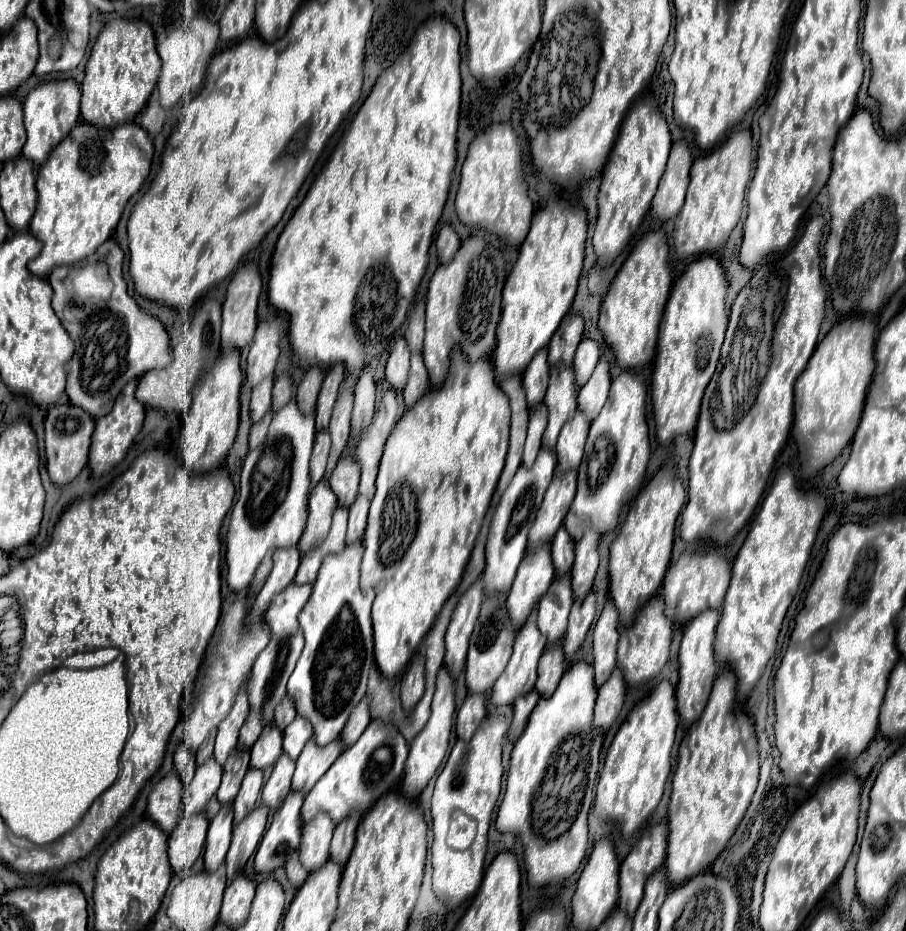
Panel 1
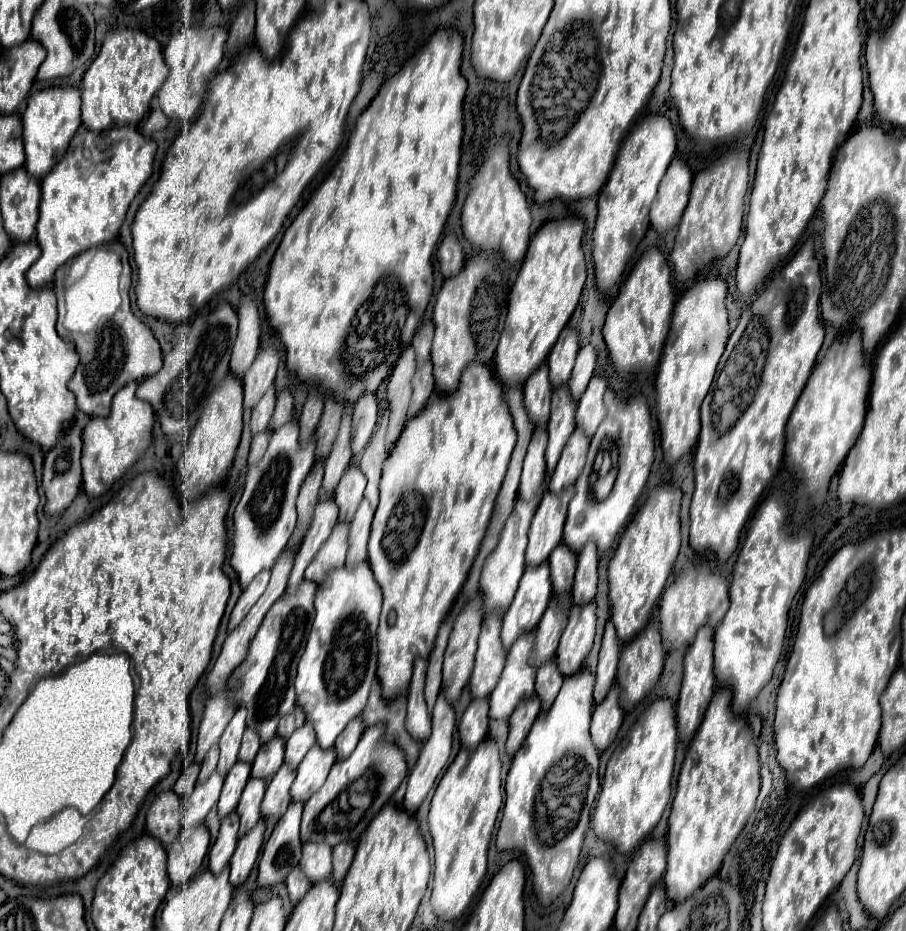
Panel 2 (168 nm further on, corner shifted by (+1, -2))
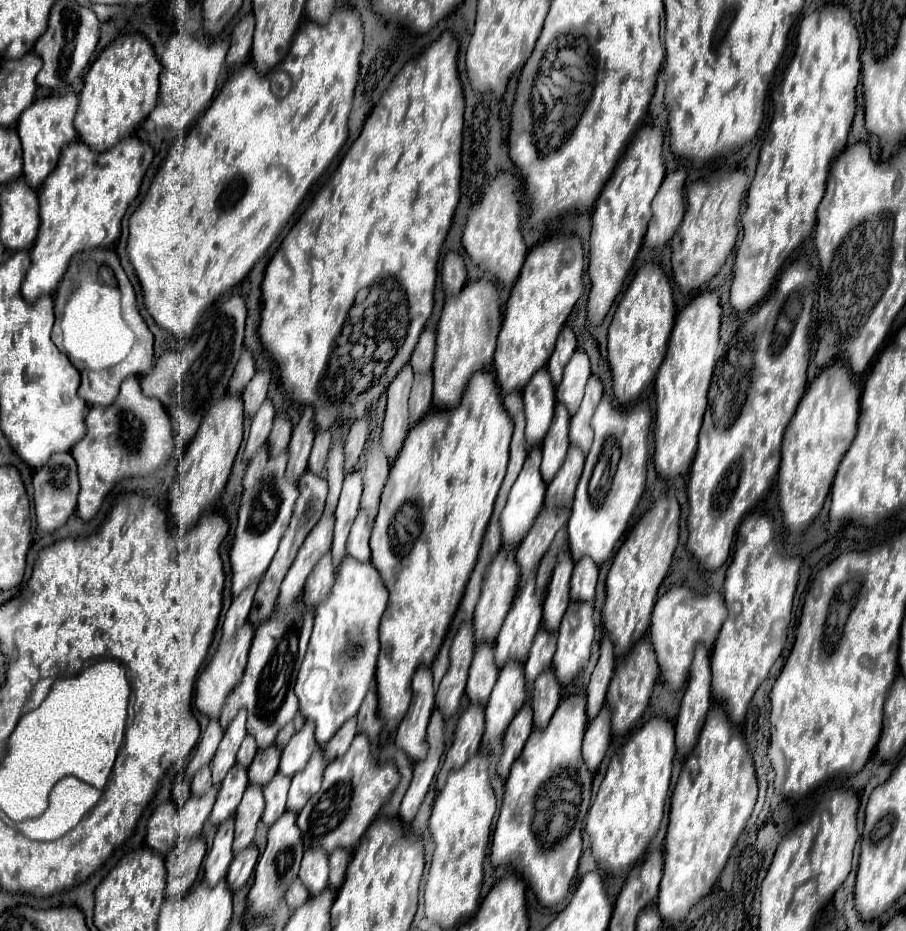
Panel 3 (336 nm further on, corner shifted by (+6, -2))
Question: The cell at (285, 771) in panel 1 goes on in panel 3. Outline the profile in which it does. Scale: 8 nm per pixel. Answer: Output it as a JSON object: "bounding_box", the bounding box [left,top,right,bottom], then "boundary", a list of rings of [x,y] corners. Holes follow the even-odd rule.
{"bounding_box":[261,773,291,825],"boundary":[[[277,773],[269,785],[263,787],[265,795],[265,811],[261,821],[265,825],[273,825],[283,813],[285,813],[285,801],[287,801],[287,791],[289,791],[291,779]]]}

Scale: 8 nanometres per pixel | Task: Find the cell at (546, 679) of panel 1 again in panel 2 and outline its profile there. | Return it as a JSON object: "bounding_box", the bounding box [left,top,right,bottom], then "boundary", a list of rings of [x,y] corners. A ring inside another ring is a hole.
{"bounding_box":[536,659,564,713],"boundary":[[[550,659],[548,663],[544,663],[538,669],[538,675],[536,675],[536,695],[542,701],[542,713],[546,713],[546,709],[550,709],[550,705],[554,703],[554,699],[556,699],[556,695],[560,691],[562,681],[564,681],[564,675],[560,673],[560,669],[558,669],[554,659]]]}

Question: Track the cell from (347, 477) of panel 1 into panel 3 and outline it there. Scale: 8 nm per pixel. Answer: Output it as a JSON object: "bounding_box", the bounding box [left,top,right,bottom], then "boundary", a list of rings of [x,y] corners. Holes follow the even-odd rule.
{"bounding_box":[333,471,363,569],"boundary":[[[353,471],[345,477],[345,485],[341,491],[341,499],[335,511],[335,537],[333,537],[333,567],[337,569],[341,561],[345,559],[347,551],[347,537],[351,531],[351,525],[359,513],[359,499],[363,491],[363,473]]]}

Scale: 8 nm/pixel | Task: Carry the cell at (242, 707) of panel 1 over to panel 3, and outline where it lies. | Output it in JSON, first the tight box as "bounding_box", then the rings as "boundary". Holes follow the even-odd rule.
{"bounding_box":[211,709,247,785],"boundary":[[[241,709],[241,713],[235,717],[235,721],[225,731],[225,735],[223,735],[223,739],[219,743],[219,749],[217,749],[215,757],[211,759],[211,773],[213,773],[213,783],[215,785],[219,785],[223,781],[223,777],[227,775],[227,771],[235,765],[237,749],[239,749],[241,741],[247,735],[245,719],[247,719],[245,709]]]}

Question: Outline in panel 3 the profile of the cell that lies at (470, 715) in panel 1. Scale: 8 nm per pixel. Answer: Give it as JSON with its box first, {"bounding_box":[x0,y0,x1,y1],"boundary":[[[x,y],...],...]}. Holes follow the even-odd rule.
{"bounding_box":[437,705,485,793],"boundary":[[[469,705],[457,723],[453,745],[445,755],[441,773],[437,775],[437,793],[443,789],[447,773],[455,767],[455,763],[465,763],[469,757],[477,753],[483,729],[485,729],[485,707]]]}

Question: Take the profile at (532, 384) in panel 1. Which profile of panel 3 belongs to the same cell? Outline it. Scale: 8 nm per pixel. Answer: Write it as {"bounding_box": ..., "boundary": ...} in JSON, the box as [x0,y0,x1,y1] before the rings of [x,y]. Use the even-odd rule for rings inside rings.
{"bounding_box":[523,367,555,449],"boundary":[[[545,367],[531,377],[531,381],[523,391],[523,397],[525,397],[525,417],[527,417],[525,441],[527,447],[533,449],[535,445],[543,443],[555,413],[555,387]]]}

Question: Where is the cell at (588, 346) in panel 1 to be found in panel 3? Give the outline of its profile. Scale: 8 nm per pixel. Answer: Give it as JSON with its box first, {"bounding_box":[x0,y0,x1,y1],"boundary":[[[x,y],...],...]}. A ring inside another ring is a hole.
{"bounding_box":[557,351,589,415],"boundary":[[[577,351],[569,365],[565,367],[565,377],[561,385],[557,387],[557,401],[567,407],[567,411],[573,415],[577,413],[581,399],[583,399],[583,389],[589,379],[589,357],[585,351]]]}

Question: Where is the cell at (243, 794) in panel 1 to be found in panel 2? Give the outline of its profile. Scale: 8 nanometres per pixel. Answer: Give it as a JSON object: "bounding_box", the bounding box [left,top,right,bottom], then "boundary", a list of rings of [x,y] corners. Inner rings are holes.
{"bounding_box":[236,777,266,837],"boundary":[[[250,777],[250,781],[246,783],[244,793],[240,797],[238,809],[236,809],[238,815],[240,815],[240,833],[238,833],[240,837],[258,823],[258,819],[260,819],[260,803],[262,803],[264,791],[266,791],[266,781]]]}

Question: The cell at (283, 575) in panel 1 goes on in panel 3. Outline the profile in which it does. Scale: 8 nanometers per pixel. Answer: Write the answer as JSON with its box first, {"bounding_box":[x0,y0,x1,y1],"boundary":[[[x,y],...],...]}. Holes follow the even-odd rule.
{"bounding_box":[195,623,255,717],"boundary":[[[245,623],[245,627],[241,627],[237,631],[237,637],[229,645],[221,645],[217,649],[211,663],[199,675],[197,687],[195,687],[195,705],[201,713],[205,713],[209,717],[219,717],[221,715],[221,707],[223,707],[227,695],[235,689],[235,685],[243,677],[245,663],[247,663],[247,653],[249,653],[249,641],[253,639],[253,633],[255,633],[255,627],[251,623]]]}

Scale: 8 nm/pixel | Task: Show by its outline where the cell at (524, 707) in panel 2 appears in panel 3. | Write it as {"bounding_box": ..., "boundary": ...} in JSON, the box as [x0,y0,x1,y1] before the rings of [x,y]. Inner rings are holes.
{"bounding_box":[497,703,533,779],"boundary":[[[525,703],[521,707],[521,711],[513,717],[513,721],[503,737],[503,753],[501,753],[499,763],[497,763],[497,775],[501,779],[507,779],[511,765],[521,755],[531,731],[533,731],[533,709],[529,703]]]}

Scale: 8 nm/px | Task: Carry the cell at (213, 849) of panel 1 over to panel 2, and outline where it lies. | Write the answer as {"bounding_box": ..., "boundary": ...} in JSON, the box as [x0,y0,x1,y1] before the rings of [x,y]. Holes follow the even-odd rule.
{"bounding_box":[208,811,238,875],"boundary":[[[232,811],[222,819],[218,839],[208,853],[208,867],[214,875],[218,875],[228,865],[236,849],[236,841],[238,841],[238,815],[236,811]]]}

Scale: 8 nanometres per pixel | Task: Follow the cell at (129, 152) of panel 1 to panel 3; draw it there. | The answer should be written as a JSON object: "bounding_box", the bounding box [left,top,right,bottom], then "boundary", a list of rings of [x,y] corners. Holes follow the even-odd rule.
{"bounding_box":[21,137,151,305],"boundary":[[[125,137],[113,149],[103,153],[87,149],[79,139],[65,147],[57,169],[39,189],[41,227],[31,249],[31,269],[21,287],[27,303],[33,305],[41,295],[55,295],[75,253],[95,247],[111,247],[117,241],[121,235],[121,219],[129,203],[137,197],[151,161],[151,145],[141,143],[135,137]]]}

